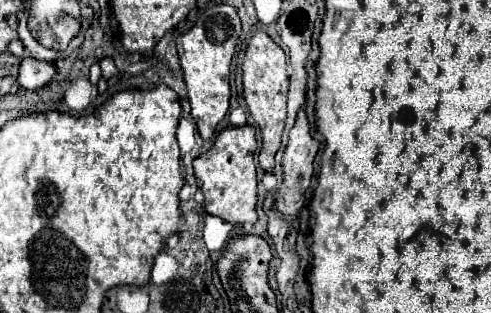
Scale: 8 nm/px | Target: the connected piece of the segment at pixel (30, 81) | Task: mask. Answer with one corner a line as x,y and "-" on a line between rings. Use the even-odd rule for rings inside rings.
23,58
19,66
17,84
21,90
37,90
43,88
55,74
55,66
51,62
35,62
33,58

